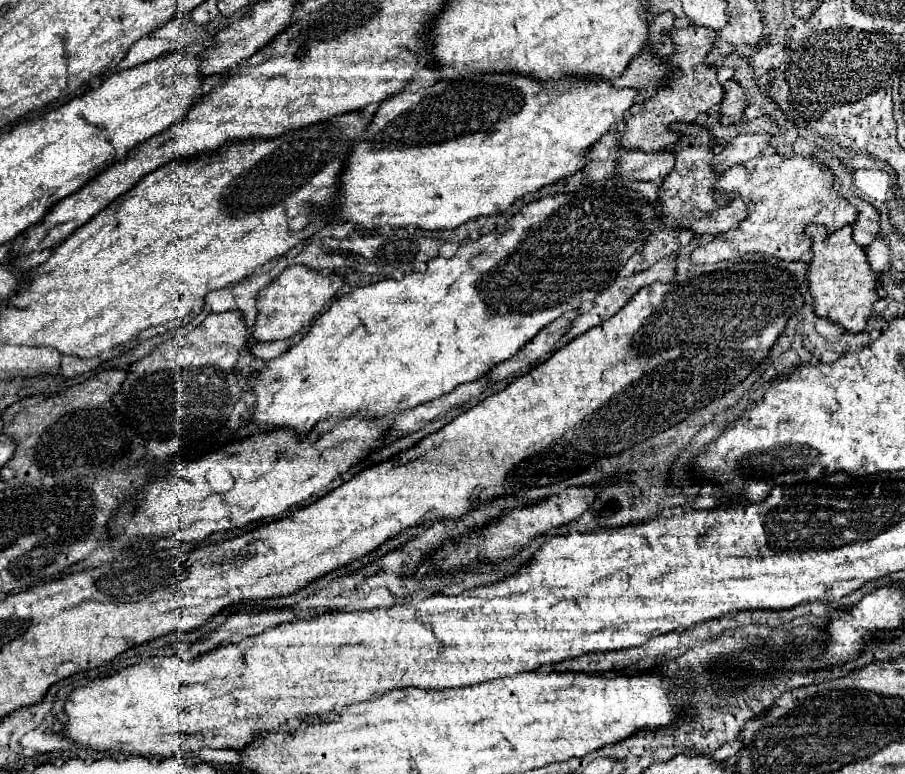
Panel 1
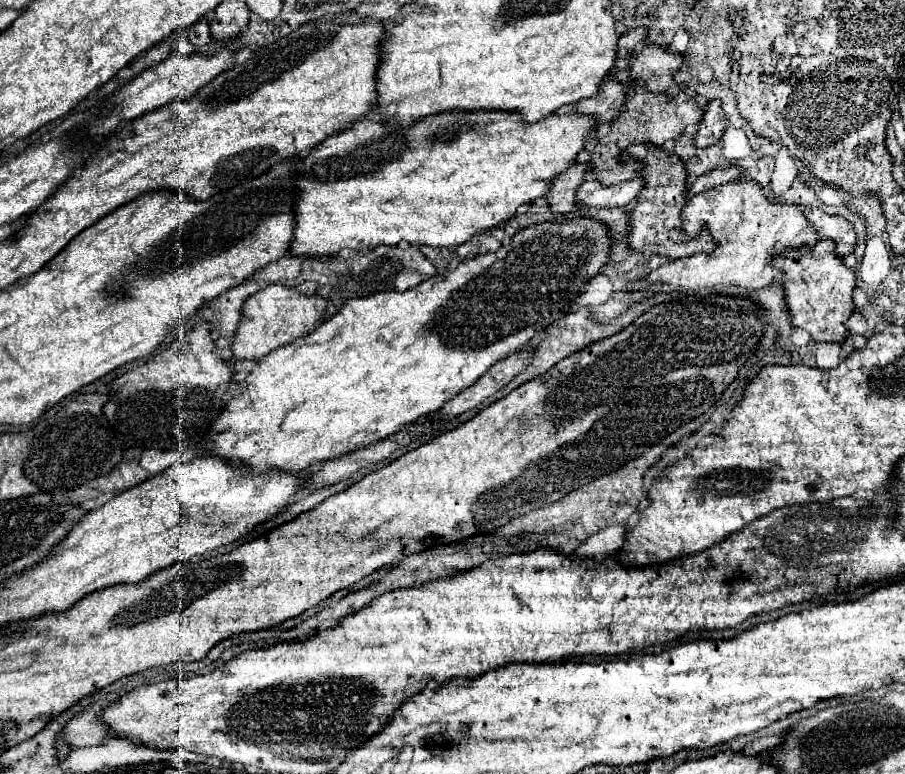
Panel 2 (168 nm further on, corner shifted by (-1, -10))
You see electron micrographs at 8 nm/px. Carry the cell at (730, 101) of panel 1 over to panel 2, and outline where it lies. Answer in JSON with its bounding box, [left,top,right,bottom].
[693,101,725,149]

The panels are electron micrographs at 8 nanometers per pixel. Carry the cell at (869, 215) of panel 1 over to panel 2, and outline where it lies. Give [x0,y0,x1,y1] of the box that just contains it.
[805,207,855,255]

